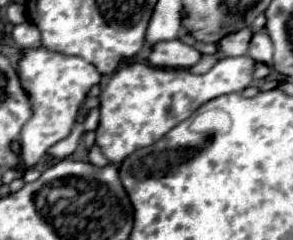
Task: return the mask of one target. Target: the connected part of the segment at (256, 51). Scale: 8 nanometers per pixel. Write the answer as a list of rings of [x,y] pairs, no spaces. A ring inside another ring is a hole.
[[[259,31],[257,35],[253,35],[251,43],[249,43],[249,51],[247,55],[257,61],[257,63],[265,63],[265,65],[271,65],[271,59],[273,59],[273,43],[269,41],[269,35],[263,31]]]

